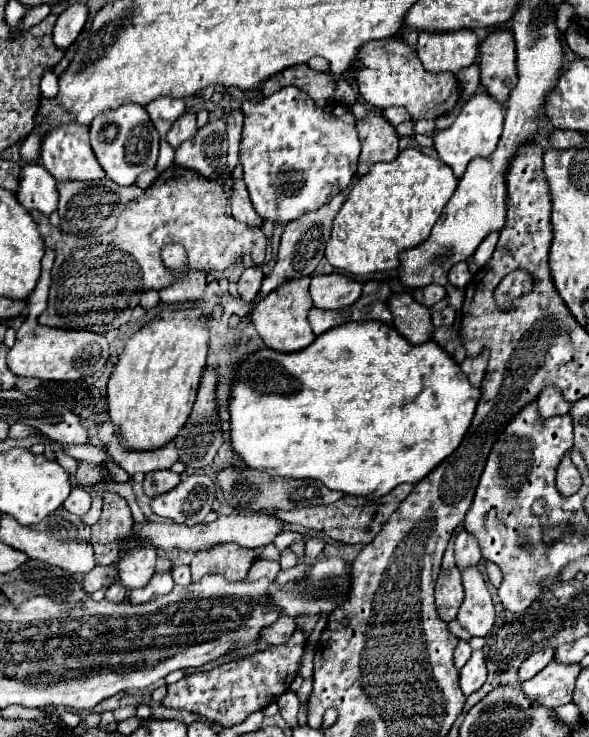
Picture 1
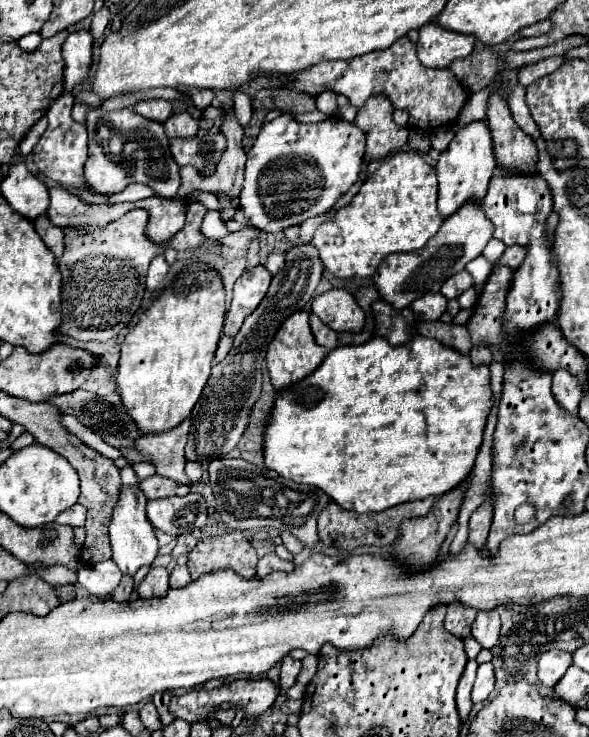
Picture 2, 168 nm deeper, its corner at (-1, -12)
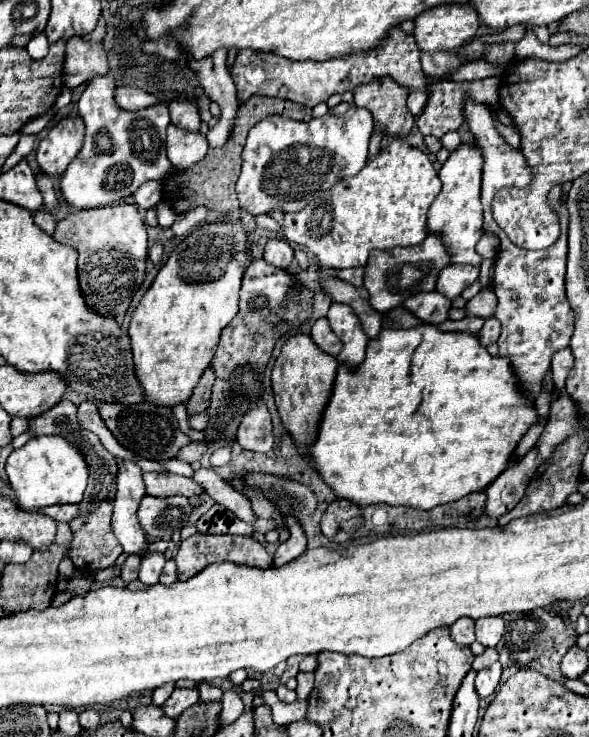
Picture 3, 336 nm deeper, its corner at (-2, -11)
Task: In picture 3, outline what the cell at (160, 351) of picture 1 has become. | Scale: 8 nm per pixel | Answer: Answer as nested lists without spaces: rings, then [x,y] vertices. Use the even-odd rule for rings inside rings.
[[[232,221],[226,225],[222,223],[204,225],[198,231],[184,237],[172,251],[166,265],[158,271],[154,283],[150,285],[140,305],[136,307],[128,327],[134,371],[144,391],[144,401],[172,409],[176,405],[186,403],[192,397],[192,391],[200,381],[200,375],[210,365],[216,353],[222,329],[238,313],[240,279],[246,269],[246,239],[248,235],[240,221]]]

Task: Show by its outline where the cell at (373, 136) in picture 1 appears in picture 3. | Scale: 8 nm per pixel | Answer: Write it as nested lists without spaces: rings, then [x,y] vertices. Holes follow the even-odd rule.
[[[382,77],[354,89],[354,105],[366,107],[374,117],[374,129],[390,137],[408,135],[414,117],[406,107],[408,91],[394,79]]]

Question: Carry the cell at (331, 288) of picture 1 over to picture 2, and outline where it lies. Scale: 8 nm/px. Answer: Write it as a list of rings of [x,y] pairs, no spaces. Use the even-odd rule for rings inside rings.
[[[333,288],[317,296],[311,308],[335,332],[361,332],[365,326],[365,312],[345,290]]]

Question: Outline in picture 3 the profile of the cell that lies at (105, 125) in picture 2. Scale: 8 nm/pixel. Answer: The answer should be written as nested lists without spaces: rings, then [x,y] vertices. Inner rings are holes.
[[[112,75],[92,77],[86,83],[78,101],[80,117],[86,123],[86,137],[82,151],[62,175],[62,195],[78,209],[108,207],[124,197],[130,197],[142,183],[164,183],[176,169],[166,157],[166,129],[170,125],[168,107],[164,101],[156,107],[140,111],[124,111],[114,101],[115,78]]]

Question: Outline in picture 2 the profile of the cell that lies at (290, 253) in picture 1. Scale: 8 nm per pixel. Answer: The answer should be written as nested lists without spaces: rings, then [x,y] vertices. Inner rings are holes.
[[[291,226],[283,234],[291,244],[283,270],[277,276],[273,276],[267,296],[263,298],[259,308],[245,320],[243,328],[235,336],[235,344],[229,356],[223,362],[213,366],[209,382],[203,388],[201,400],[195,404],[191,412],[193,426],[191,426],[191,436],[185,448],[185,458],[191,462],[209,464],[215,458],[223,458],[231,448],[237,446],[239,438],[243,436],[249,424],[251,410],[261,396],[261,372],[263,372],[263,360],[265,360],[267,346],[275,338],[285,318],[303,310],[305,304],[311,302],[313,292],[321,280],[323,264],[315,248],[311,248],[311,244],[295,246],[299,226]]]

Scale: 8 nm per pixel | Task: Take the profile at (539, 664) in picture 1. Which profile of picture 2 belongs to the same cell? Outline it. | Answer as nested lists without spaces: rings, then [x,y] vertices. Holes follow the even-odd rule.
[[[553,648],[545,654],[541,654],[541,658],[539,658],[539,682],[543,686],[553,688],[565,676],[571,662],[573,662],[571,652],[559,652]]]

